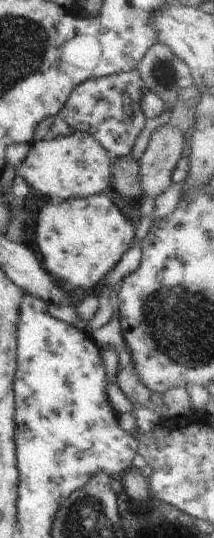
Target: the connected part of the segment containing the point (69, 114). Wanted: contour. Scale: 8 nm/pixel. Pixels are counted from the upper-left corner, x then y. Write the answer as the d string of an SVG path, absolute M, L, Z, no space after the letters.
M136 69L89 78L78 84L65 106L53 117L51 132L55 137L75 132L89 133L101 143L112 159L130 158L135 139L145 126L146 116L140 108L140 102L146 90L147 86Z

